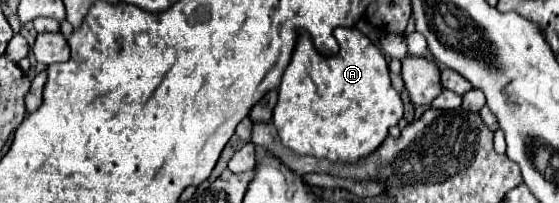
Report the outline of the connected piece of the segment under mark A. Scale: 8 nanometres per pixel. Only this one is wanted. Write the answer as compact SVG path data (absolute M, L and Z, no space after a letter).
M336 28L340 52L336 56L320 56L310 42L310 34L300 30L292 60L282 76L278 88L278 102L274 108L274 124L284 146L298 154L328 158L332 162L356 162L374 152L388 136L388 128L396 126L404 114L400 94L392 88L388 64L378 46L370 42L356 28Z

